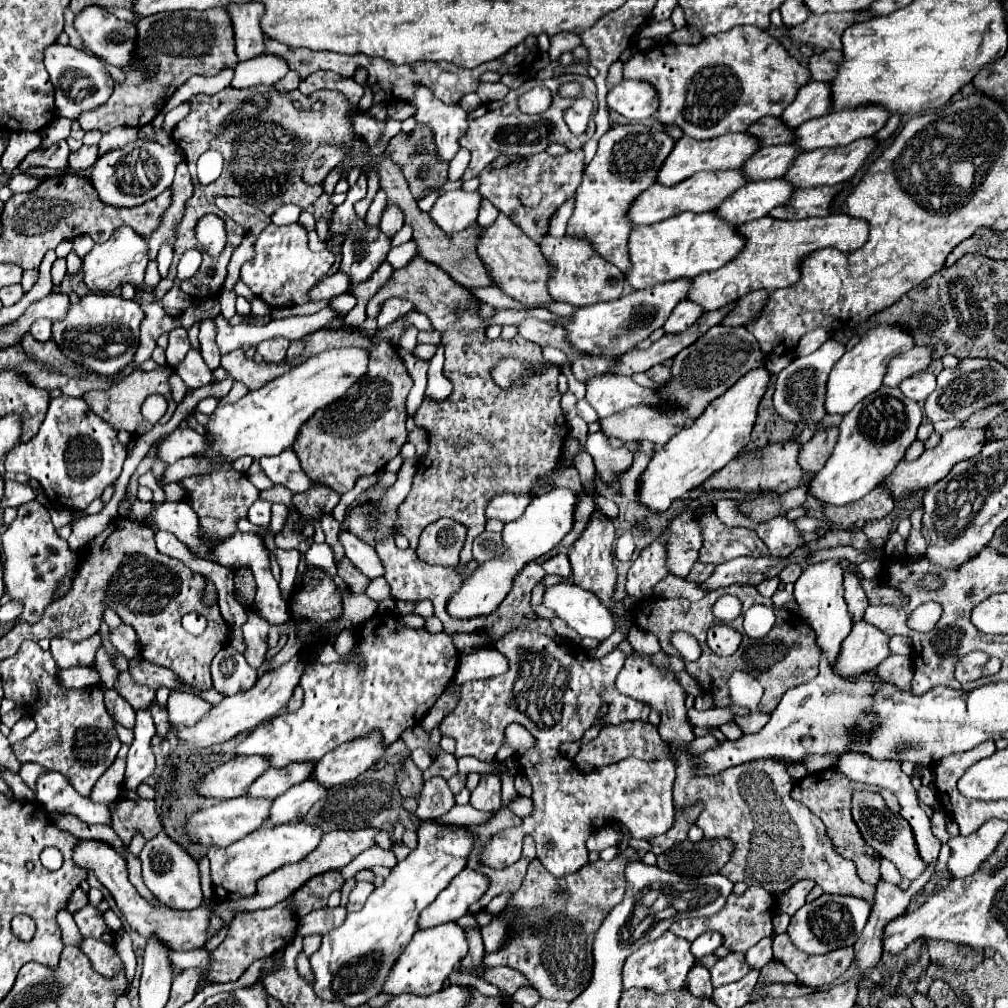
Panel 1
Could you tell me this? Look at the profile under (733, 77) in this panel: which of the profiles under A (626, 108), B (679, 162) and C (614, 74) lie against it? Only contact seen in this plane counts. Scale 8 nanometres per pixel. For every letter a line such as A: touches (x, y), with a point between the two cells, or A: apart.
A: touches (654, 89)
B: touches (714, 137)
C: touches (623, 70)

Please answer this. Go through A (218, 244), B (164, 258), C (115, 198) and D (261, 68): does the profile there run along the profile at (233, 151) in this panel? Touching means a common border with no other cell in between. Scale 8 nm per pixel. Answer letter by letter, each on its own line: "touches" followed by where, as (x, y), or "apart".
A: touches (225, 228)
B: touches (171, 261)
C: touches (178, 148)
D: touches (251, 85)

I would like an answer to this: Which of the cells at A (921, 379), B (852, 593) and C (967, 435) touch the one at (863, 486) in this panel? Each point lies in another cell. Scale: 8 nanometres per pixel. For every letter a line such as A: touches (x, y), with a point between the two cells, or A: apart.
A: touches (905, 395)
B: apart
C: touches (892, 472)

